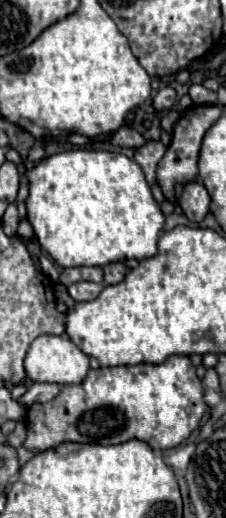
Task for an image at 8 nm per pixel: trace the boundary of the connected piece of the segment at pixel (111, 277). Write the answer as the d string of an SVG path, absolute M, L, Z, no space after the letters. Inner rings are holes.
M110 263L104 267L104 285L114 285L120 283L126 275L128 267L124 263Z

